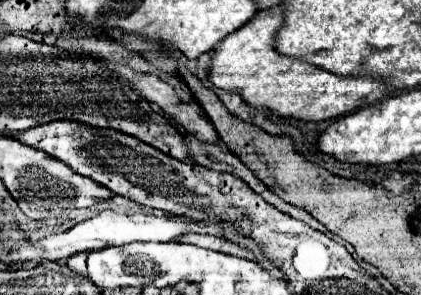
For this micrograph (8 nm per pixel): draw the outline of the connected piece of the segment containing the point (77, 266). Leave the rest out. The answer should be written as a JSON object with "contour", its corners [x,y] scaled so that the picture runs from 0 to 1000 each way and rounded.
{"contour":[[[195,854],[171,868],[159,881],[159,902],[176,922],[192,929],[200,942],[211,946],[207,929],[204,878],[214,854]]]}

